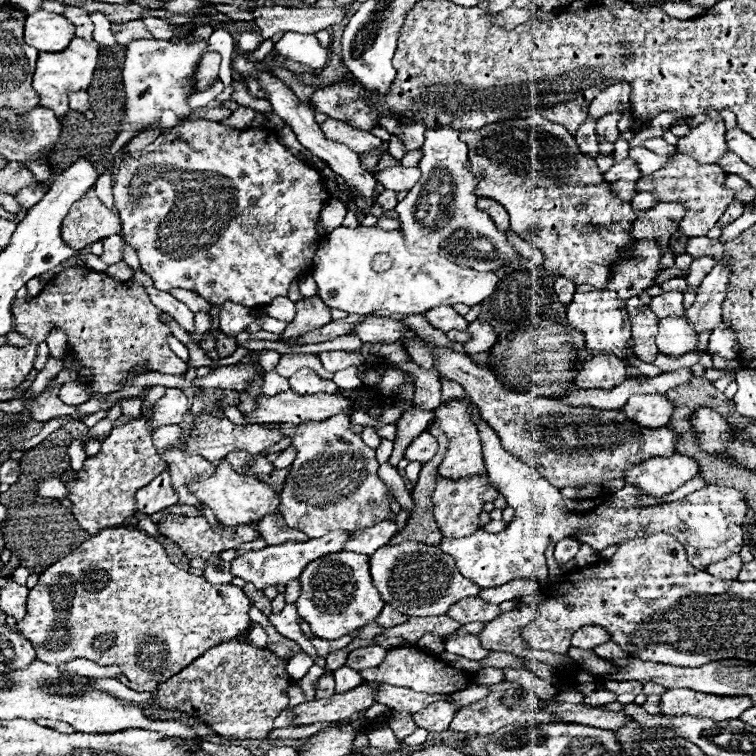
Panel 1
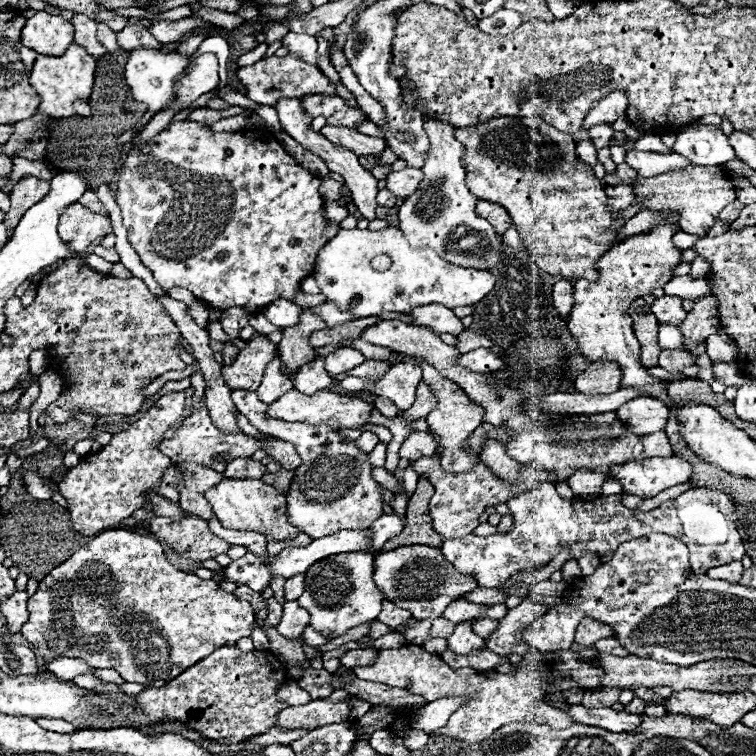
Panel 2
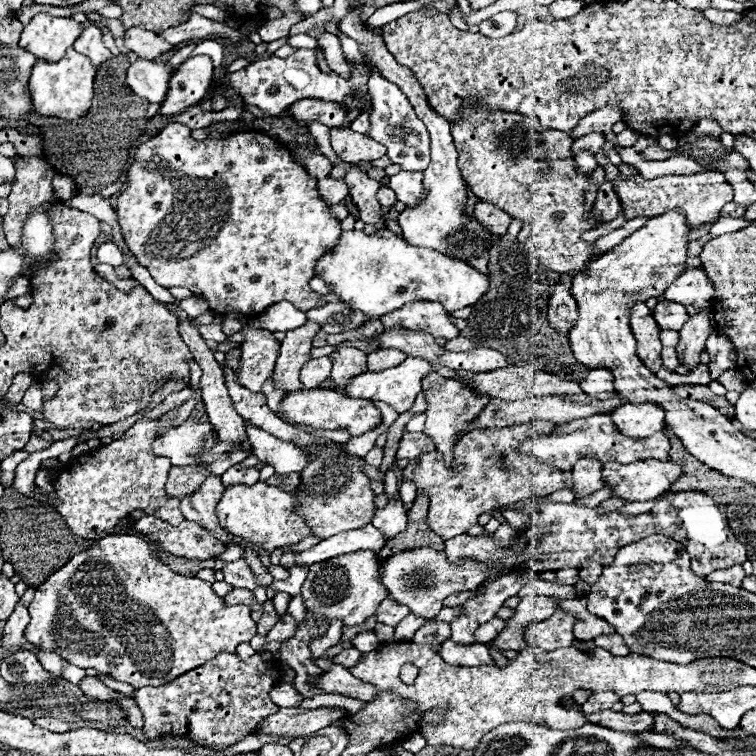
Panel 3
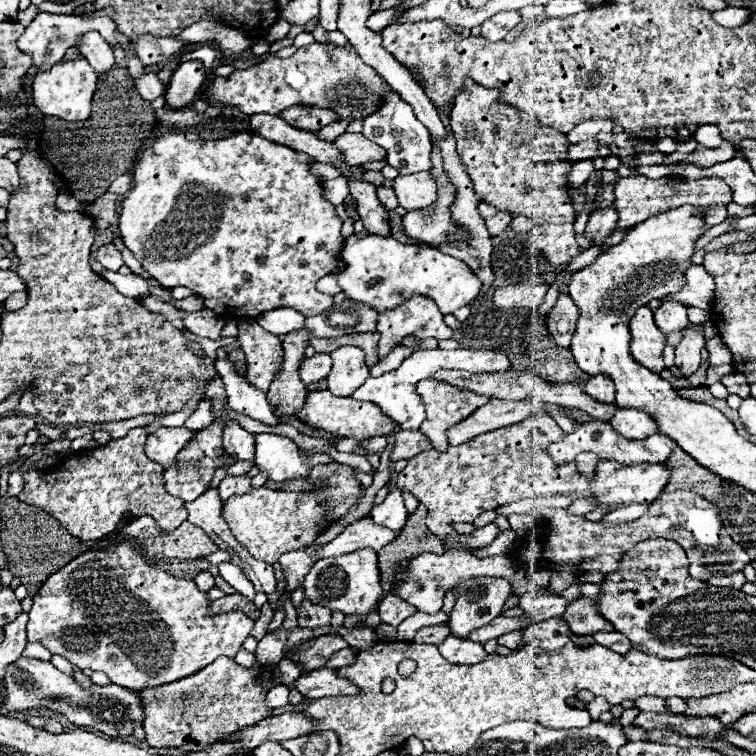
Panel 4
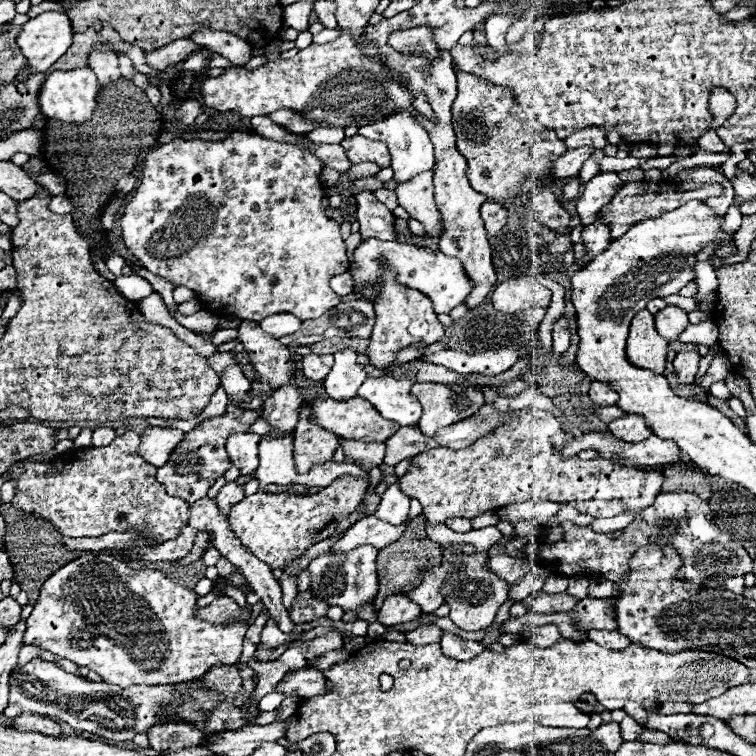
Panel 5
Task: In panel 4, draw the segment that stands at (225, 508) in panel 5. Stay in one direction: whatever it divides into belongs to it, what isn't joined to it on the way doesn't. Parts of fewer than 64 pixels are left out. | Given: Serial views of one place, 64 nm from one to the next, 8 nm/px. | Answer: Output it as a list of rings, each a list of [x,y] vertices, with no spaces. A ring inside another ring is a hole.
[[[226,476],[218,486],[222,502],[228,500],[230,496],[240,496],[242,492],[250,492],[250,490],[252,490],[250,478],[246,478],[246,476]]]

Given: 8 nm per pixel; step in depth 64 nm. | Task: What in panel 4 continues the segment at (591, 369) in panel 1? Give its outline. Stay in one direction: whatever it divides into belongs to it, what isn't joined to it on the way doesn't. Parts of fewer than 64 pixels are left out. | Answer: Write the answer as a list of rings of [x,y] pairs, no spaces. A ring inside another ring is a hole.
[[[592,376],[586,384],[586,394],[592,396],[598,402],[606,402],[612,404],[616,400],[616,390],[610,378],[606,376]]]

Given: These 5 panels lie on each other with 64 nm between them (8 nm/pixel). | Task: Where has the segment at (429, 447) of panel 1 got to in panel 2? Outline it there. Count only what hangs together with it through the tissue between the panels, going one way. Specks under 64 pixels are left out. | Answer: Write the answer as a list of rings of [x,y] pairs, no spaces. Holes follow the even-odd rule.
[[[415,431],[410,436],[406,436],[406,440],[402,442],[400,458],[406,458],[412,462],[424,456],[432,456],[437,448],[438,443],[430,433]]]

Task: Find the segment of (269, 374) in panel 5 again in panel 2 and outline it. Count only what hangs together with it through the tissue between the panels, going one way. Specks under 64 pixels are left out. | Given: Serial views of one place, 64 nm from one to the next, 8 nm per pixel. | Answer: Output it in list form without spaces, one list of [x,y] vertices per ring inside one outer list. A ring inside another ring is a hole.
[[[254,332],[232,366],[222,368],[222,376],[230,388],[240,390],[258,390],[266,366],[278,354],[276,344],[268,340],[266,334]]]

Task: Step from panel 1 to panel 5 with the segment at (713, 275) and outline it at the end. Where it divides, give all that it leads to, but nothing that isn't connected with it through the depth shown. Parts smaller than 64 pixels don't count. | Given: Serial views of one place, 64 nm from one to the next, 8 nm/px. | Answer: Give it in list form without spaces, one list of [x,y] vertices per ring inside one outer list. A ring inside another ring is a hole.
[[[688,344],[688,348],[690,348],[688,352],[678,352],[676,360],[672,362],[678,384],[692,384],[694,378],[696,378],[696,372],[698,372],[700,354],[694,350],[696,348],[694,344]]]

